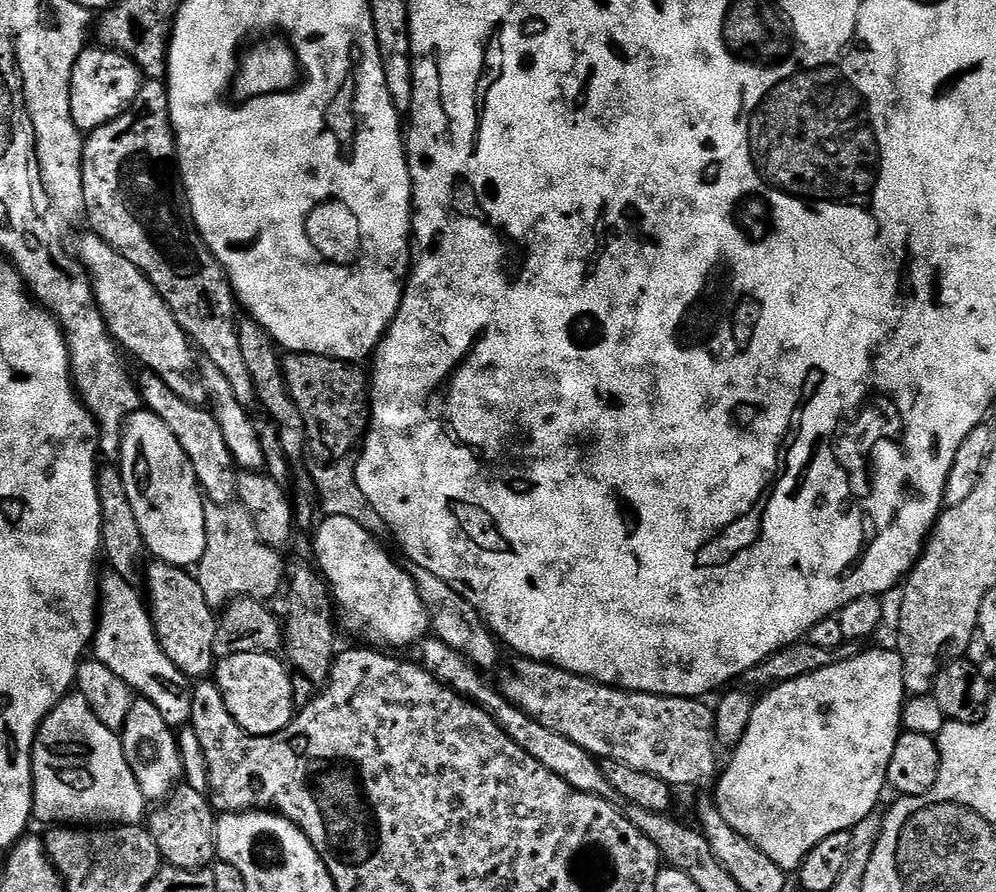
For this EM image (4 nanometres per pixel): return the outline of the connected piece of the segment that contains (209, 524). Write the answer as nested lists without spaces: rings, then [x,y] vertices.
[[[205,503],[204,517],[206,554],[198,565],[198,579],[209,604],[224,606],[244,597],[272,602],[279,592],[281,595],[286,584],[285,561],[280,561],[281,553],[277,549],[267,548],[258,538],[258,530],[250,514],[242,506]]]

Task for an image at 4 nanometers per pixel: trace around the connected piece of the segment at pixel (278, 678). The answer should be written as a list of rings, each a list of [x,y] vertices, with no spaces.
[[[234,654],[223,657],[214,669],[214,683],[226,698],[226,710],[251,736],[273,736],[288,727],[297,711],[296,692],[292,689],[289,665],[279,655]]]

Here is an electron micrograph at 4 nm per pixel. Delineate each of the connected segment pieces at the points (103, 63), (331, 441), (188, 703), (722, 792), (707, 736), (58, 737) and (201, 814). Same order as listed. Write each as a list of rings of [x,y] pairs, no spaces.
[[[85,47],[78,62],[74,62],[74,70],[70,78],[70,114],[74,118],[74,126],[78,126],[80,133],[87,134],[95,128],[114,122],[114,118],[122,115],[134,102],[134,98],[138,98],[141,83],[142,73],[130,57],[123,56],[120,52],[113,52],[111,48]]]
[[[290,352],[283,357],[284,378],[290,398],[305,419],[307,435],[321,440],[329,457],[344,458],[361,443],[370,419],[370,380],[363,367],[309,352]]]
[[[108,570],[105,573],[105,576],[103,573],[98,580],[100,606],[94,637],[95,659],[100,660],[102,666],[110,666],[110,670],[114,670],[114,674],[118,674],[118,678],[122,678],[122,682],[129,684],[137,697],[154,702],[154,706],[158,706],[158,711],[162,713],[162,718],[166,718],[169,726],[174,730],[179,730],[192,719],[193,685],[190,683],[189,677],[184,676],[182,670],[178,670],[178,666],[174,666],[174,662],[170,662],[170,658],[166,658],[156,637],[156,628],[152,625],[149,605],[141,593],[140,596],[136,593],[137,585],[127,584],[117,572]]]
[[[872,648],[869,652],[868,649],[861,650],[854,658],[831,664],[822,670],[814,670],[814,674],[806,674],[802,678],[794,678],[784,684],[769,687],[761,696],[764,697],[761,700],[759,697],[753,703],[750,726],[746,726],[746,734],[739,744],[731,749],[732,761],[729,764],[727,761],[726,767],[715,781],[714,803],[722,818],[726,818],[726,822],[730,822],[730,826],[734,826],[734,830],[738,830],[742,838],[754,842],[754,846],[758,846],[758,850],[762,850],[762,854],[766,854],[766,858],[771,858],[782,871],[796,874],[799,873],[806,854],[810,854],[810,850],[814,850],[814,846],[818,846],[822,838],[830,838],[830,834],[847,832],[855,824],[862,822],[866,814],[877,811],[879,804],[876,803],[879,802],[880,795],[886,792],[890,757],[894,755],[894,746],[902,731],[900,715],[906,699],[902,678],[902,658],[895,650],[889,650],[889,652],[884,648]]]
[[[513,659],[512,669],[502,685],[502,693],[514,706],[518,707],[534,722],[570,738],[570,742],[582,746],[601,762],[612,760],[613,765],[625,764],[628,768],[642,770],[642,774],[654,774],[666,783],[680,788],[692,788],[695,784],[715,781],[722,768],[720,751],[722,745],[716,737],[716,713],[708,708],[703,699],[691,696],[655,696],[645,692],[628,692],[625,688],[611,688],[597,680],[587,680],[585,676],[570,674],[553,664],[543,664],[540,660]]]
[[[69,694],[58,702],[58,706],[54,706],[54,710],[50,710],[50,714],[46,714],[46,718],[40,724],[40,729],[36,732],[36,741],[32,743],[32,814],[33,817],[47,826],[123,826],[126,824],[139,825],[145,819],[146,801],[142,790],[138,786],[138,778],[134,778],[134,770],[130,770],[130,762],[126,762],[126,754],[124,747],[120,741],[119,735],[110,730],[106,730],[106,726],[102,726],[102,722],[98,722],[98,718],[94,714],[94,710],[90,710],[90,702],[86,702],[86,698],[82,698],[79,694]]]
[[[181,786],[157,808],[160,809],[153,816],[151,813],[147,817],[146,827],[158,846],[161,861],[165,865],[182,870],[197,871],[199,868],[208,868],[217,859],[218,816],[207,795],[193,788]]]

